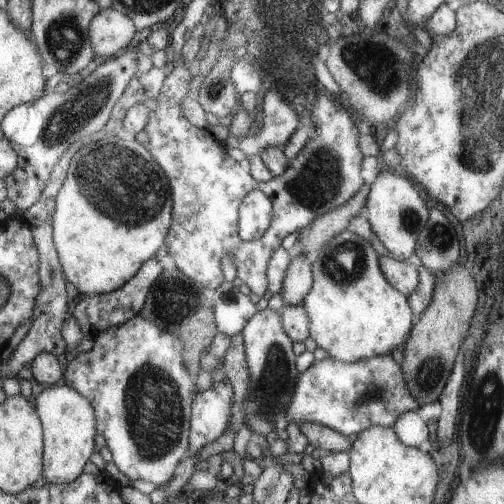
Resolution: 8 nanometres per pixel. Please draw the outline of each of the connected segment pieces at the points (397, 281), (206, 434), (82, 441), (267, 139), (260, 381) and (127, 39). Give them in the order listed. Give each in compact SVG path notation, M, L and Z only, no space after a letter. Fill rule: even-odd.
M387 254L380 257L380 268L383 268L383 274L387 280L407 297L416 290L419 283L419 272L416 265Z
M230 380L212 382L210 388L196 393L192 404L191 447L188 456L197 455L206 444L224 434L231 414L234 390Z
M61 383L48 387L37 399L37 408L45 426L46 470L44 478L50 484L68 484L78 480L86 464L96 454L96 438L100 433L96 408L90 398L76 388Z
M278 90L266 92L262 106L262 129L253 137L236 138L229 134L223 144L227 149L239 148L248 158L254 154L260 155L262 150L270 146L284 147L291 134L300 126L298 114L290 103L290 100Z
M268 306L258 311L248 320L242 329L242 334L248 374L250 374L250 394L242 402L244 420L241 424L246 424L252 430L252 439L257 443L257 437L286 428L288 424L286 412L292 403L300 372L296 370L296 362L294 362L292 339L283 328L281 310L276 311Z
M113 6L102 10L91 24L91 39L95 53L100 56L112 58L122 54L138 36L135 21Z

